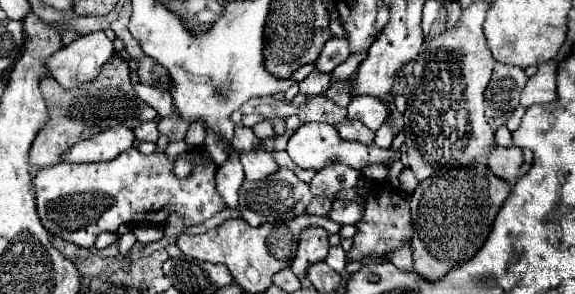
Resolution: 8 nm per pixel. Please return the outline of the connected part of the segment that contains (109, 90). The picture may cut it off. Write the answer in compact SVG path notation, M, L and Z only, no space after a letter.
M116 55L108 59L108 63L104 63L104 67L100 69L100 75L94 81L82 83L74 91L64 91L50 75L40 79L40 89L42 89L42 97L46 101L50 119L32 141L32 147L30 147L32 167L52 167L60 163L62 151L68 151L78 141L90 139L92 135L108 127L124 123L134 129L142 121L152 121L158 117L158 113L148 103L138 99L138 95L134 93L134 85L128 77L128 65Z

